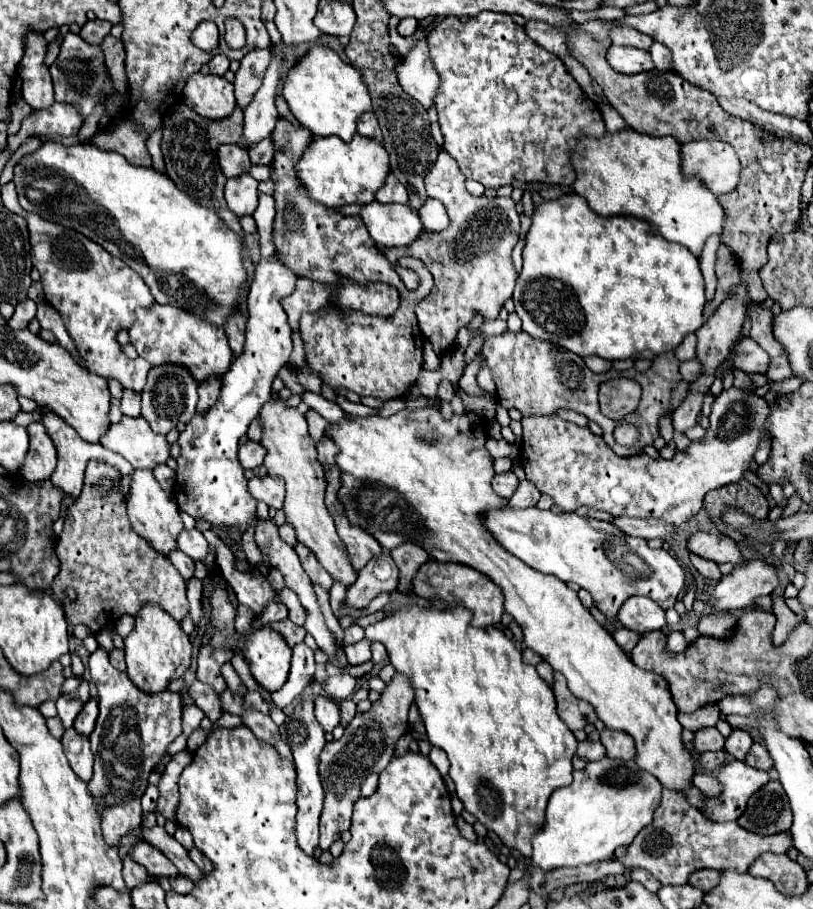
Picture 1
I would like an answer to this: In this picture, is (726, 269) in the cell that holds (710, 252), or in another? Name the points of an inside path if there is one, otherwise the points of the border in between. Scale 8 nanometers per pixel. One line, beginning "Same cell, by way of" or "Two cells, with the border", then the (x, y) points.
Two cells, with the border (707, 302), (711, 302), (713, 300), (714, 294), (716, 292), (717, 274), (715, 271), (715, 267), (717, 262), (717, 251), (723, 243)

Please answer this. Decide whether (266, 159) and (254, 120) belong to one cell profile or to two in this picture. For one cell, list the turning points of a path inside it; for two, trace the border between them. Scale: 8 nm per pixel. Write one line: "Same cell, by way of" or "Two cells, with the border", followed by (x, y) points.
Two cells, with the border (248, 150), (248, 148), (256, 145), (265, 137), (273, 134)

